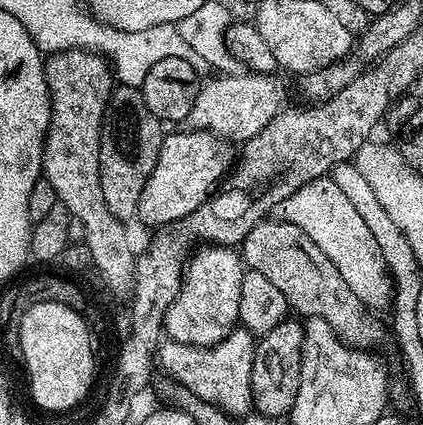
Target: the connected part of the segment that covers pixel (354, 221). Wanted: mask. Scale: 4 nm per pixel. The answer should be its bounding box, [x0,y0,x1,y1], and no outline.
[272,176,393,308]

